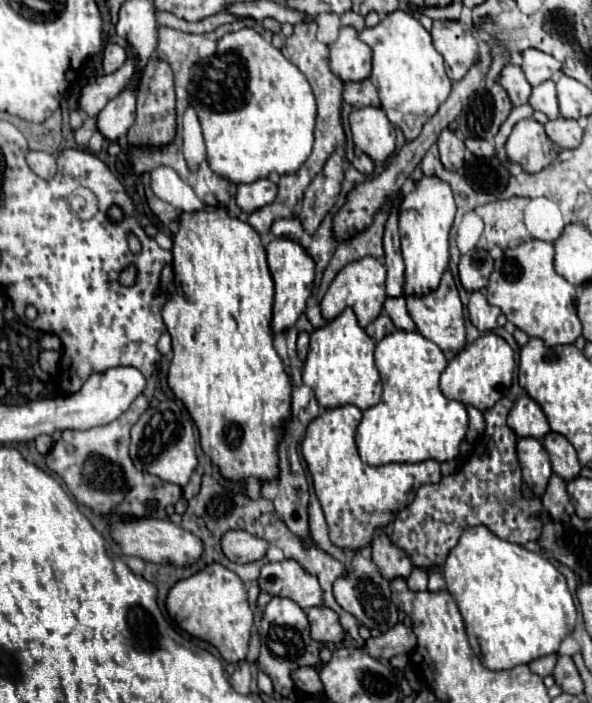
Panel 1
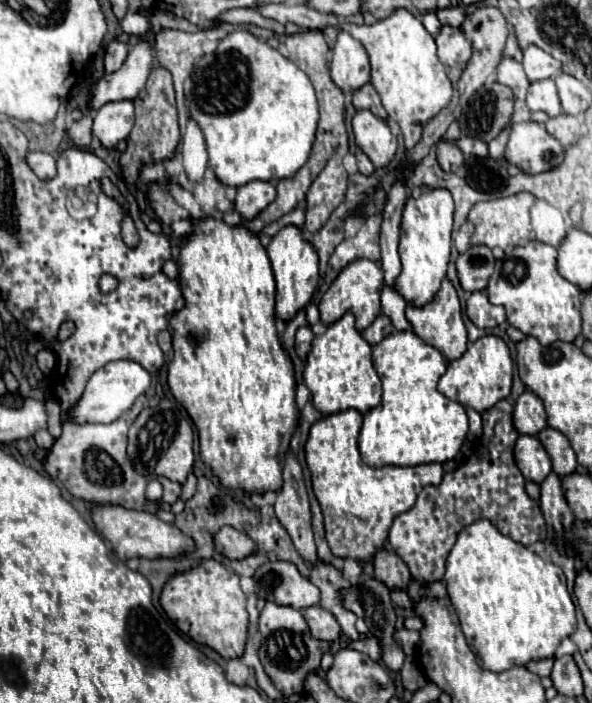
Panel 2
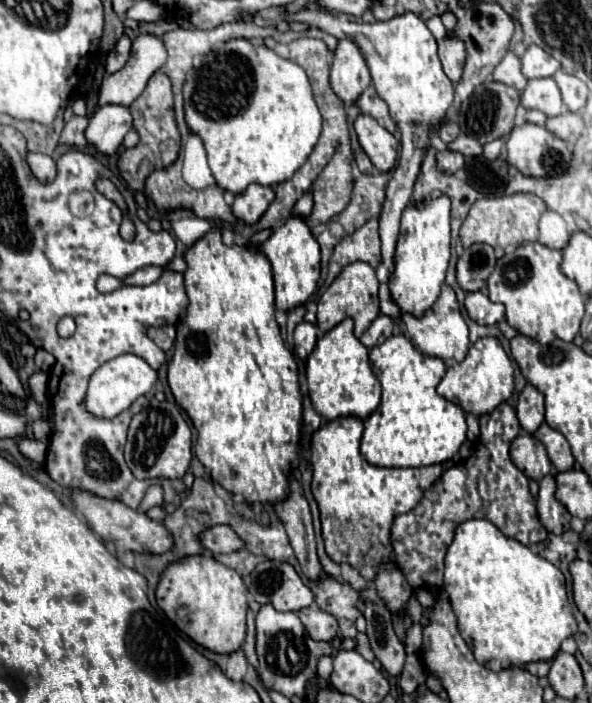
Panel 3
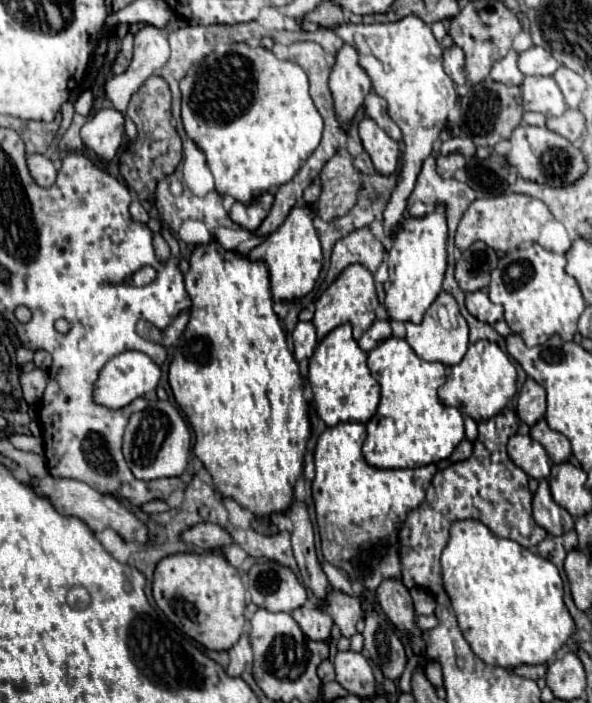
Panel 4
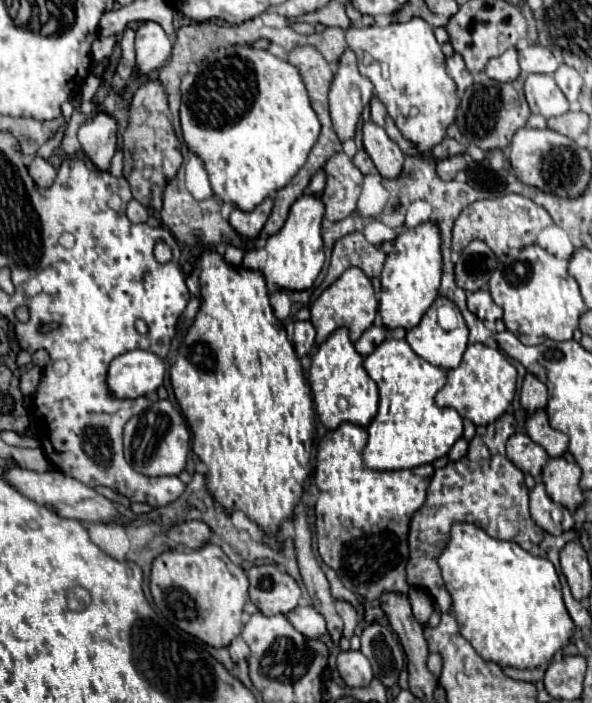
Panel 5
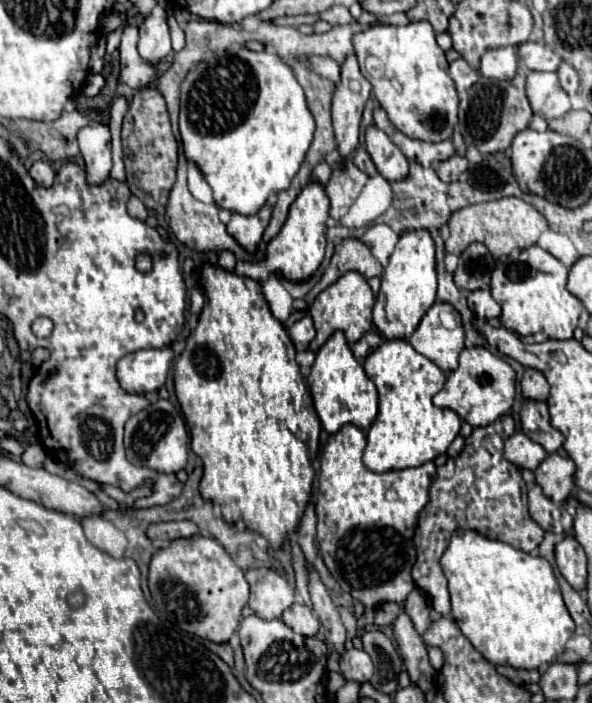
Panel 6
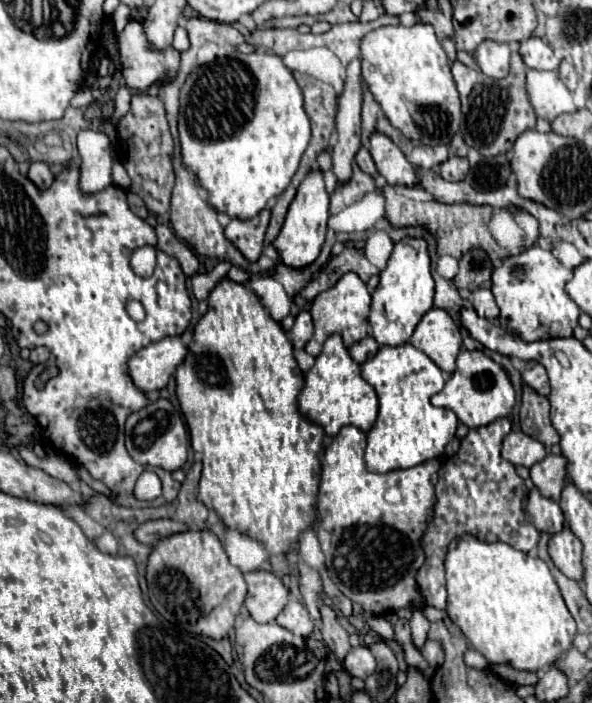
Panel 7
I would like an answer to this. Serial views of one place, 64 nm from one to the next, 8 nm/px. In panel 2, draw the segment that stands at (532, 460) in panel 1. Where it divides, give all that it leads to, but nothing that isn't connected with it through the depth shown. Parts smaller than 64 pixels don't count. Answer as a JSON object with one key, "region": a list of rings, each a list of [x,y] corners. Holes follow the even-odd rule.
{"region":[[[520,436],[514,446],[516,464],[526,480],[542,484],[552,472],[552,462],[536,436]]]}

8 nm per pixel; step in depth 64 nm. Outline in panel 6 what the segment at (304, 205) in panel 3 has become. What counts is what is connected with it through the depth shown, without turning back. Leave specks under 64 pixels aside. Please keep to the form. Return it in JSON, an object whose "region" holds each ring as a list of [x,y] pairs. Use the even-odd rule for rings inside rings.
{"region":[[[324,160],[324,162],[320,162],[316,168],[314,168],[314,172],[312,172],[312,182],[316,182],[316,184],[320,184],[320,186],[326,186],[326,182],[328,182],[328,178],[330,178],[330,164]]]}

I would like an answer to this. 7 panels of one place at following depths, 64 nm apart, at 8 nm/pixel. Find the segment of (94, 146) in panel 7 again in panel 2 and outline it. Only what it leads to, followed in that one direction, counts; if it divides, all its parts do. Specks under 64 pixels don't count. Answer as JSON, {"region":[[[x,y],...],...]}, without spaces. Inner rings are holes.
{"region":[[[132,100],[108,102],[94,114],[94,136],[106,148],[114,148],[124,140],[134,126],[134,104]]]}

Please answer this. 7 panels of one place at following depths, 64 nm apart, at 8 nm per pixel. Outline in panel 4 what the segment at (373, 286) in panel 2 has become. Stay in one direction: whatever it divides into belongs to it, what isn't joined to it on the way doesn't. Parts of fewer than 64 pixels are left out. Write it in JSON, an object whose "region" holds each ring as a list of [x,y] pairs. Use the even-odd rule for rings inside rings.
{"region":[[[352,264],[330,284],[328,290],[322,292],[322,296],[316,302],[316,314],[314,314],[312,324],[316,326],[318,338],[322,340],[336,326],[350,322],[352,328],[354,328],[354,338],[360,340],[360,336],[376,320],[376,308],[378,308],[378,296],[376,296],[372,272],[368,272],[368,268],[364,268],[362,264]]]}

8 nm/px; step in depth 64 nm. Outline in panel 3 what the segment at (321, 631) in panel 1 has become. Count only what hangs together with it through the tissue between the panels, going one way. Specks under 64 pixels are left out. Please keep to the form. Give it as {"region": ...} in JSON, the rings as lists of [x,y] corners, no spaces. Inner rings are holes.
{"region":[[[316,604],[298,610],[298,618],[302,620],[302,624],[308,630],[308,636],[312,636],[314,640],[334,640],[336,632],[338,632],[338,624],[336,618],[320,608],[316,608]]]}

